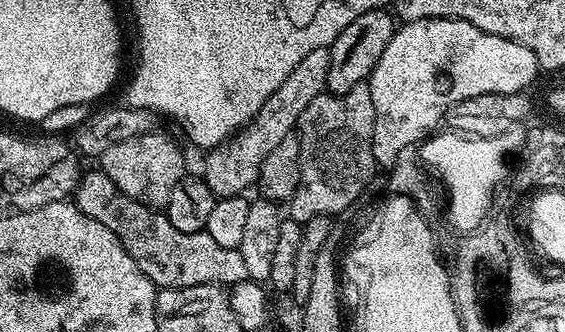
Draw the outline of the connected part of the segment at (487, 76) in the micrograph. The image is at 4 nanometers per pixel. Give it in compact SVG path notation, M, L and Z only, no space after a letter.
M419 19L413 23L404 23L393 33L390 45L386 45L386 53L382 53L382 57L378 57L378 65L374 65L371 75L366 80L370 89L370 97L374 101L374 113L376 114L376 124L372 130L372 152L377 164L391 165L405 147L419 144L428 139L444 123L444 115L450 109L450 105L454 105L458 101L466 101L466 97L478 97L484 93L524 91L535 81L536 71L538 72L536 55L530 49L526 49L526 45L516 43L512 39L503 39L497 35L479 31L474 25L470 25L461 19Z

